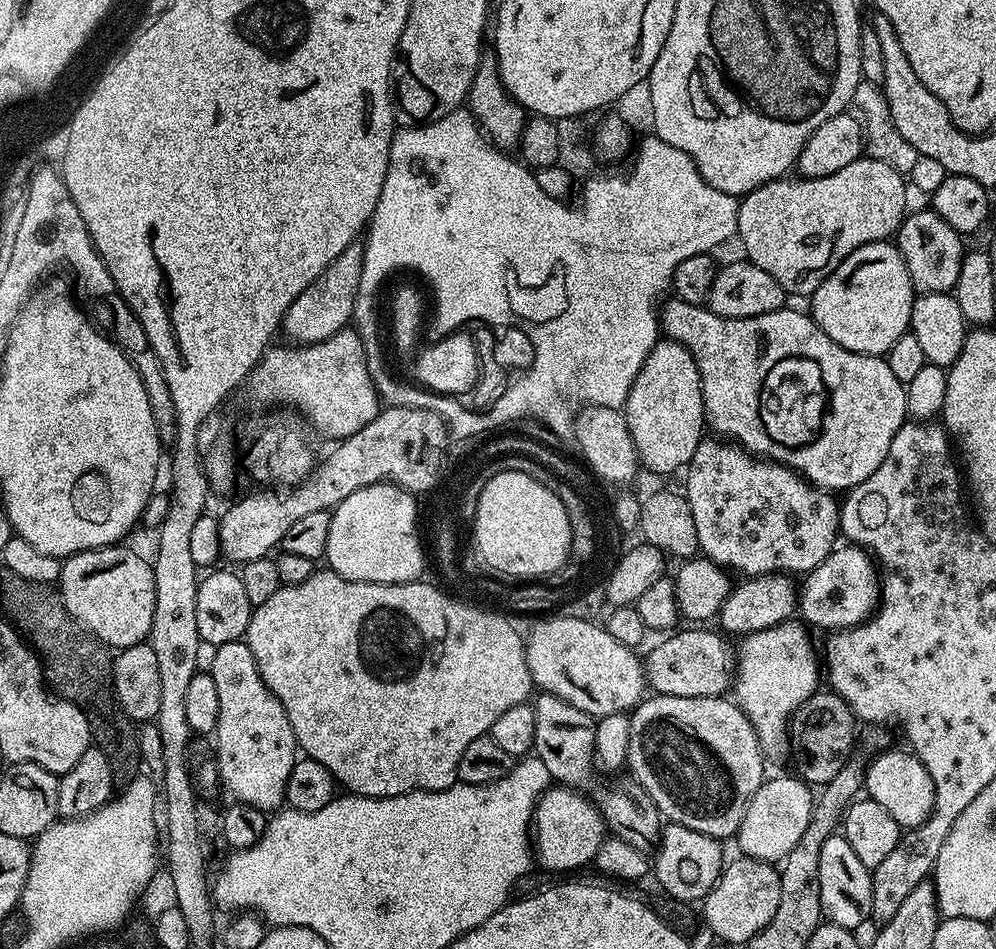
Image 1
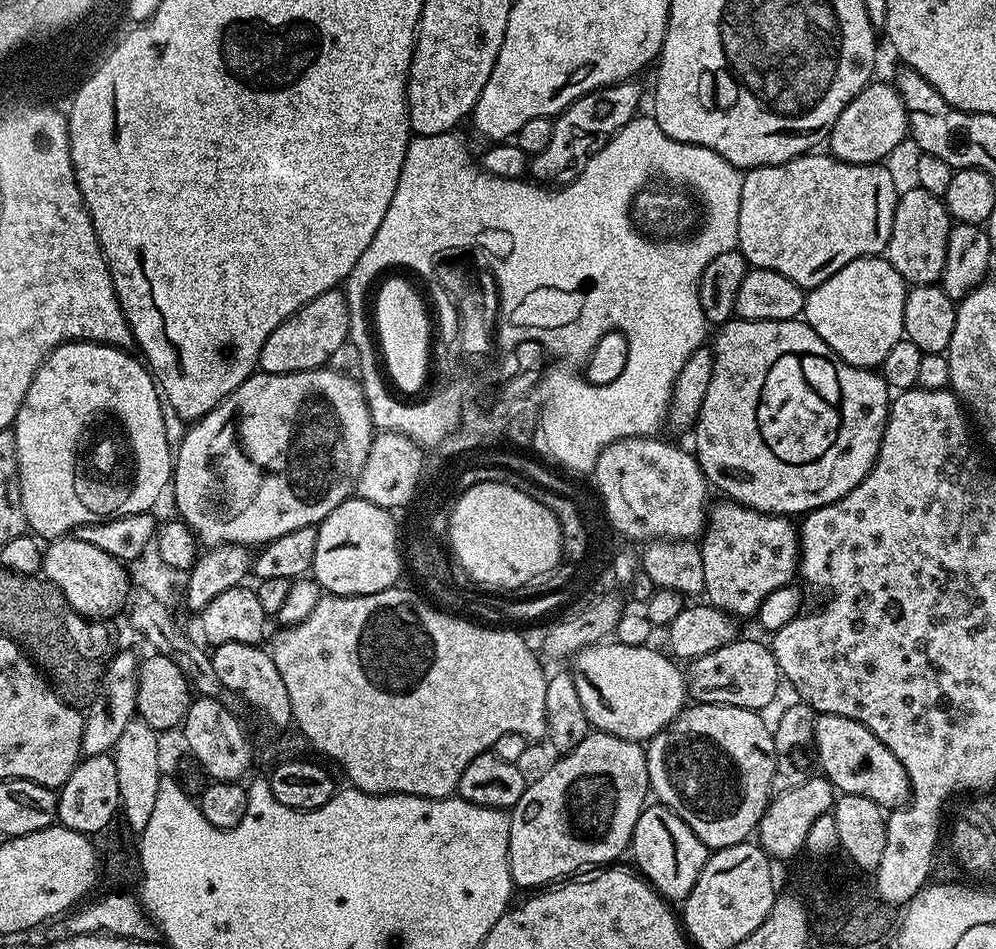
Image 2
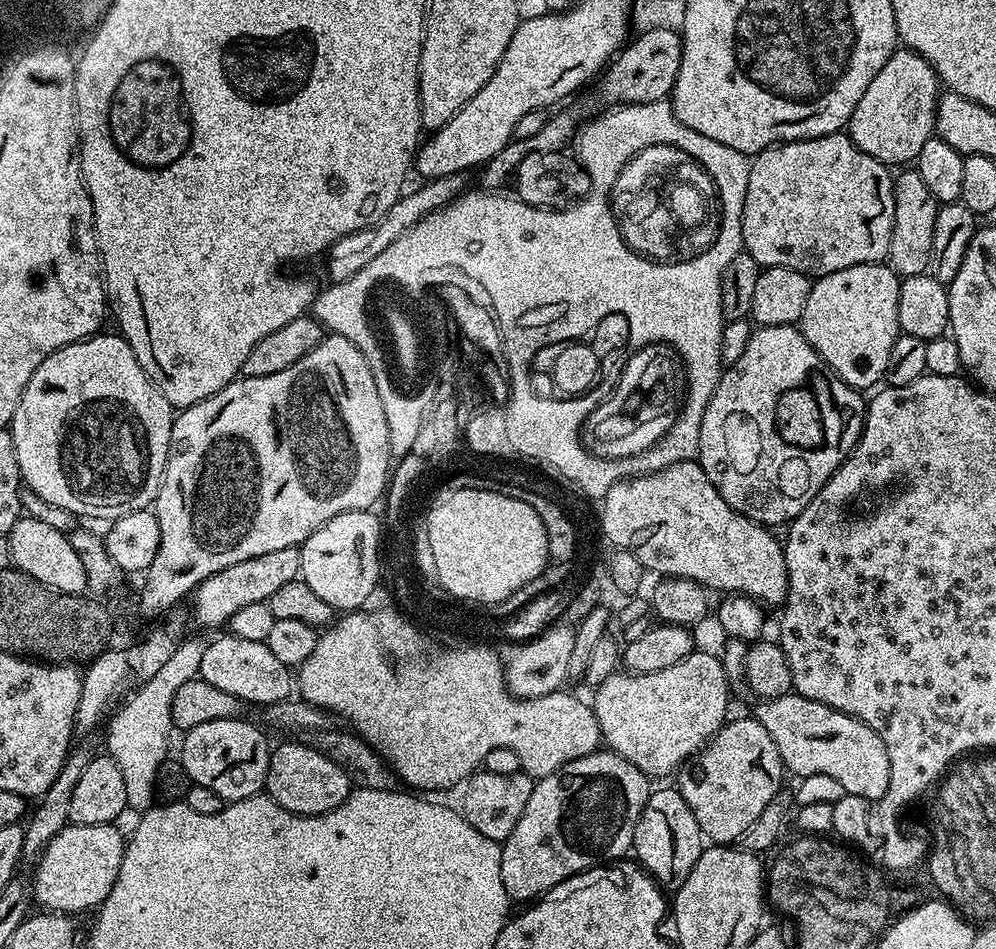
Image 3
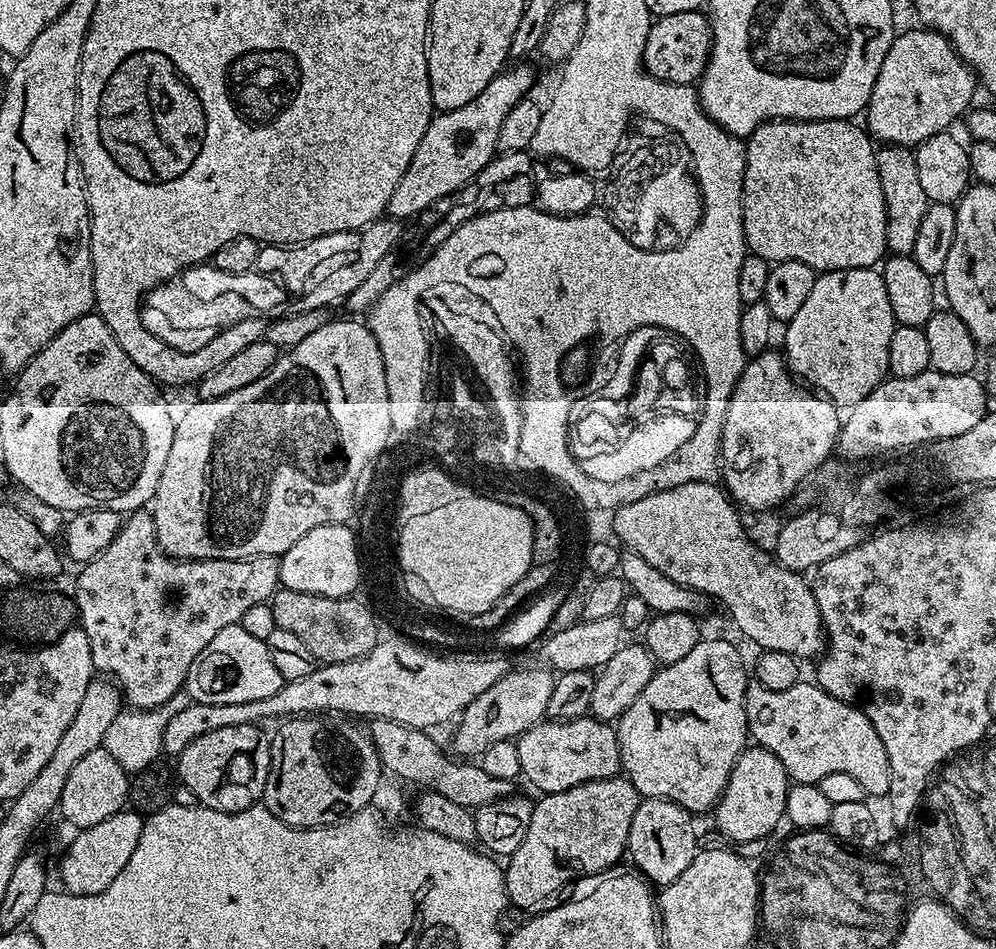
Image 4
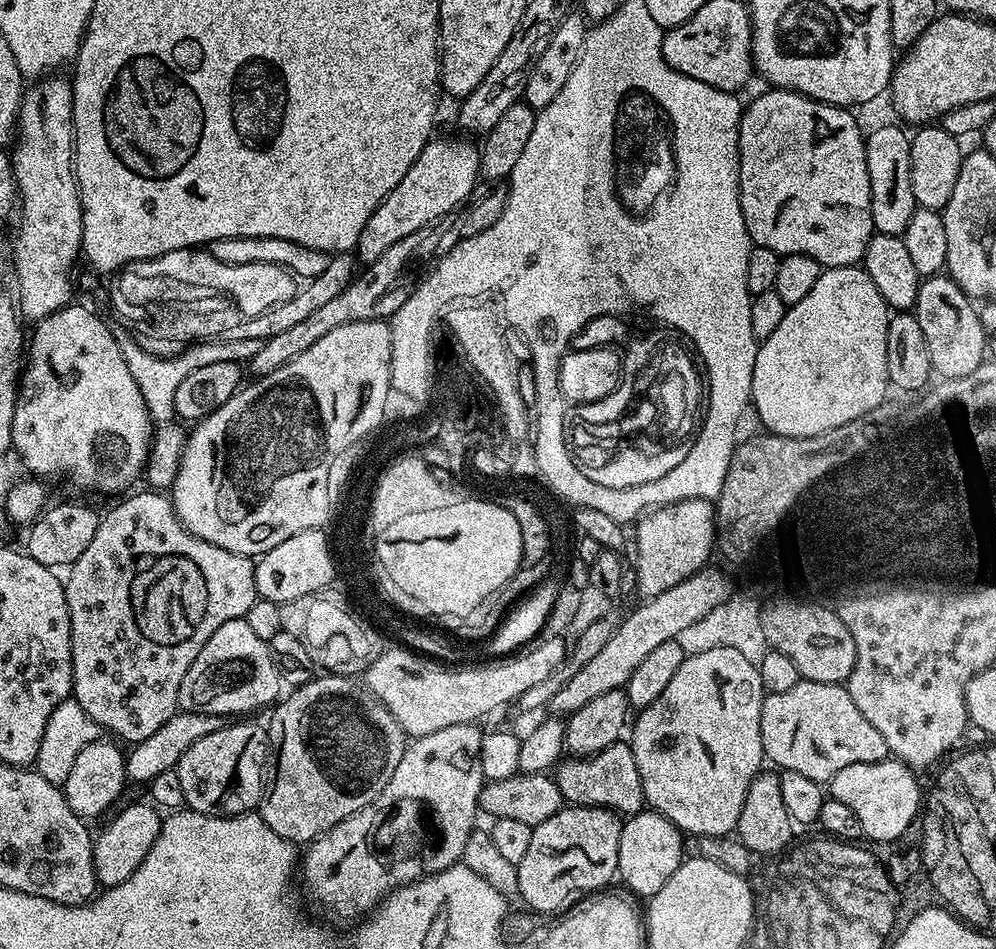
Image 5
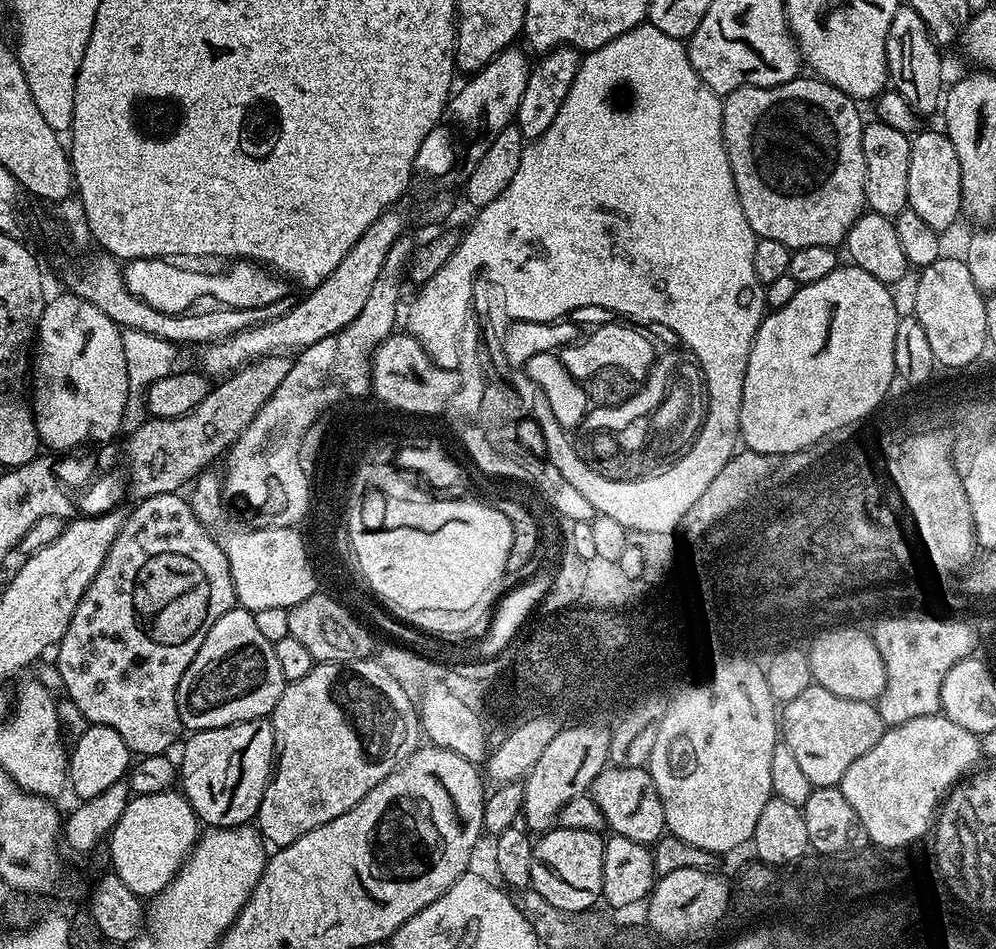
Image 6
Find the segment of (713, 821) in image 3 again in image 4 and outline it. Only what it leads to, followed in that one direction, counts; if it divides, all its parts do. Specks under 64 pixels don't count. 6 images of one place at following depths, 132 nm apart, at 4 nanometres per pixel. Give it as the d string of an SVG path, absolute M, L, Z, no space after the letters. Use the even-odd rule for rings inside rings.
M759 746L745 747L734 762L734 770L714 809L716 828L733 845L741 846L751 840L771 837L771 832L785 819L784 807L788 797L790 777L782 762Z

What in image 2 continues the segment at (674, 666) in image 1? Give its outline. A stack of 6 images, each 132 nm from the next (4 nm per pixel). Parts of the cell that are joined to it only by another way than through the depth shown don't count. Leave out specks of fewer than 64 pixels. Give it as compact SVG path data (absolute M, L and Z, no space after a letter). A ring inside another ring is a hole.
M737 638L726 646L714 650L710 654L702 654L696 660L691 661L686 668L686 683L690 689L693 701L701 704L725 704L726 706L738 706L753 710L765 710L776 700L776 691L782 685L780 667L774 658L771 647L767 643L759 644L756 640L743 640Z

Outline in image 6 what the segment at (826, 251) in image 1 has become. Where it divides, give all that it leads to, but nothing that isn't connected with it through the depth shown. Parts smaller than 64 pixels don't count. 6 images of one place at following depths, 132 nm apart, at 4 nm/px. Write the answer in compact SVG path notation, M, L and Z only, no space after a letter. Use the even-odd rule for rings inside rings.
M797 78L779 84L773 88L739 88L729 96L723 97L722 126L724 127L724 145L730 158L730 170L734 174L734 186L738 190L738 202L742 202L742 214L746 214L746 222L750 222L753 232L759 238L774 238L774 242L782 242L787 248L797 249L802 246L826 246L836 248L843 245L848 238L848 231L854 222L865 211L864 187L866 186L866 158L862 154L862 134L865 121L860 120L857 101L819 78L804 80Z

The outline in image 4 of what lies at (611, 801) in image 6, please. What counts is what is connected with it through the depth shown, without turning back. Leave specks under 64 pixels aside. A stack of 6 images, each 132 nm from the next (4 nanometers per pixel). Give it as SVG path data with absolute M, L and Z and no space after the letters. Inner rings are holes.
M591 714L545 719L521 734L516 745L524 767L523 779L528 779L540 794L570 790L582 782L610 778L622 768L615 727Z

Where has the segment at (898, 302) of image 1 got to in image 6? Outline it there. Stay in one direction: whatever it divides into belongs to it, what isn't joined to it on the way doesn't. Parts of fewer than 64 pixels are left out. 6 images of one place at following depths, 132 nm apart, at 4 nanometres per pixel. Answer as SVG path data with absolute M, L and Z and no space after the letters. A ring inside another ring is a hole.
M838 266L819 282L800 285L800 289L794 294L794 298L790 298L790 302L786 302L786 306L771 309L758 326L746 366L746 378L742 386L742 410L740 411L740 440L749 449L760 452L762 455L790 454L824 437L831 437L848 425L859 425L876 411L876 408L883 402L892 380L897 379L894 366L894 330L898 319L896 300L888 293L891 292L889 285L878 282L874 274L866 274L866 270L855 266L847 267Z

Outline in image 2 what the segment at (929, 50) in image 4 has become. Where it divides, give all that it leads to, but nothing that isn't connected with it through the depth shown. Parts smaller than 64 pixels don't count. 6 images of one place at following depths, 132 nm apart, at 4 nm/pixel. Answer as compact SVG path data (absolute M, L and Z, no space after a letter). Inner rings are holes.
M869 82L842 110L842 114L827 129L827 151L847 164L878 164L888 157L900 142L910 136L908 115L902 98L891 83Z

